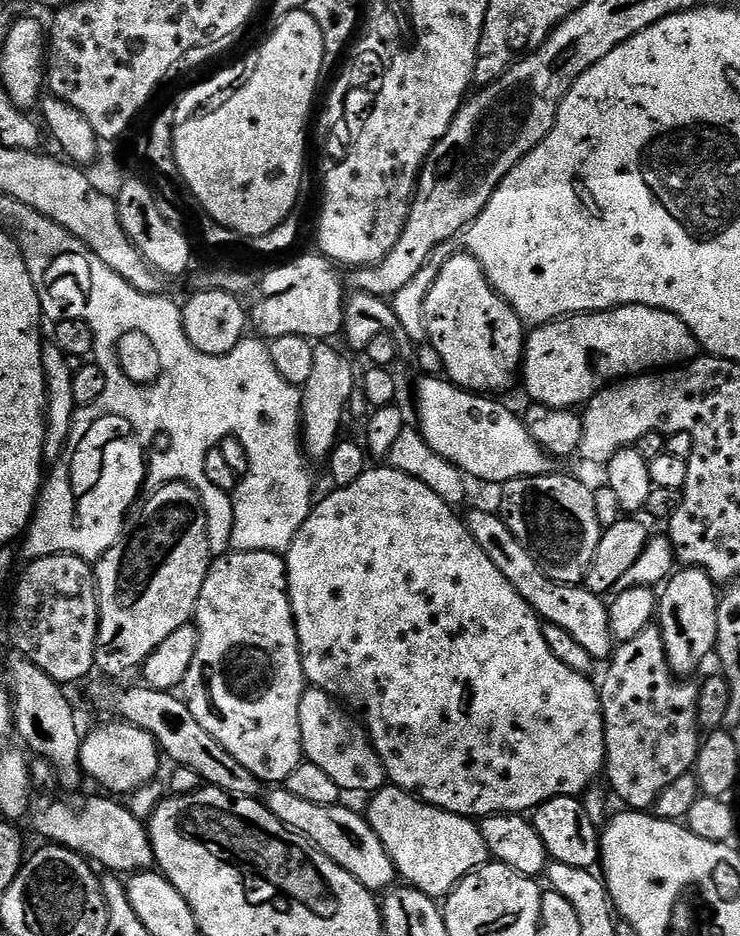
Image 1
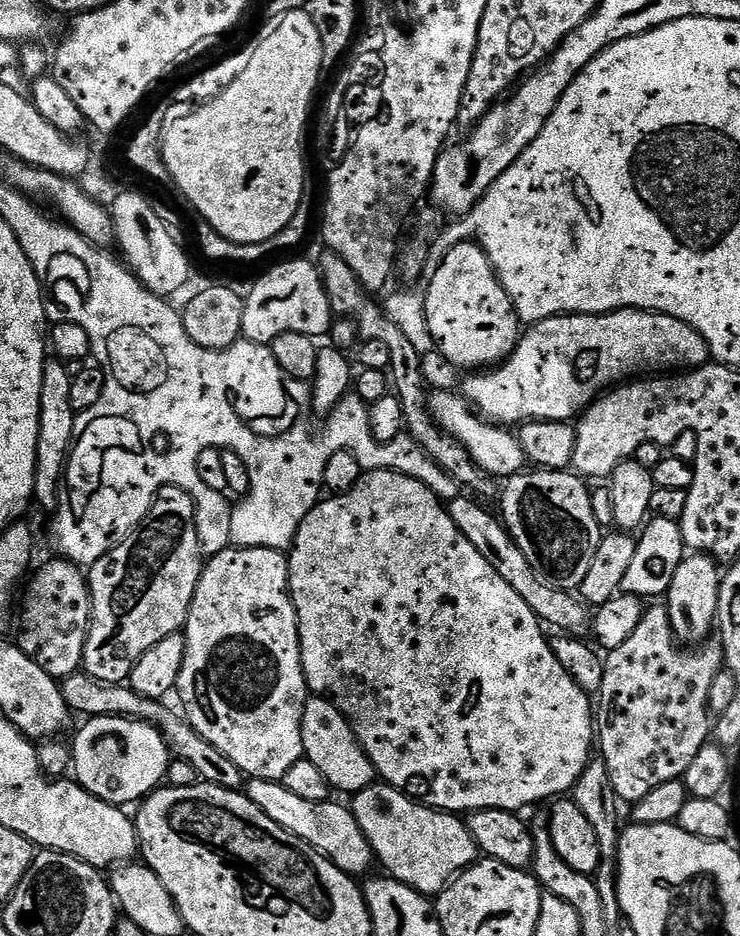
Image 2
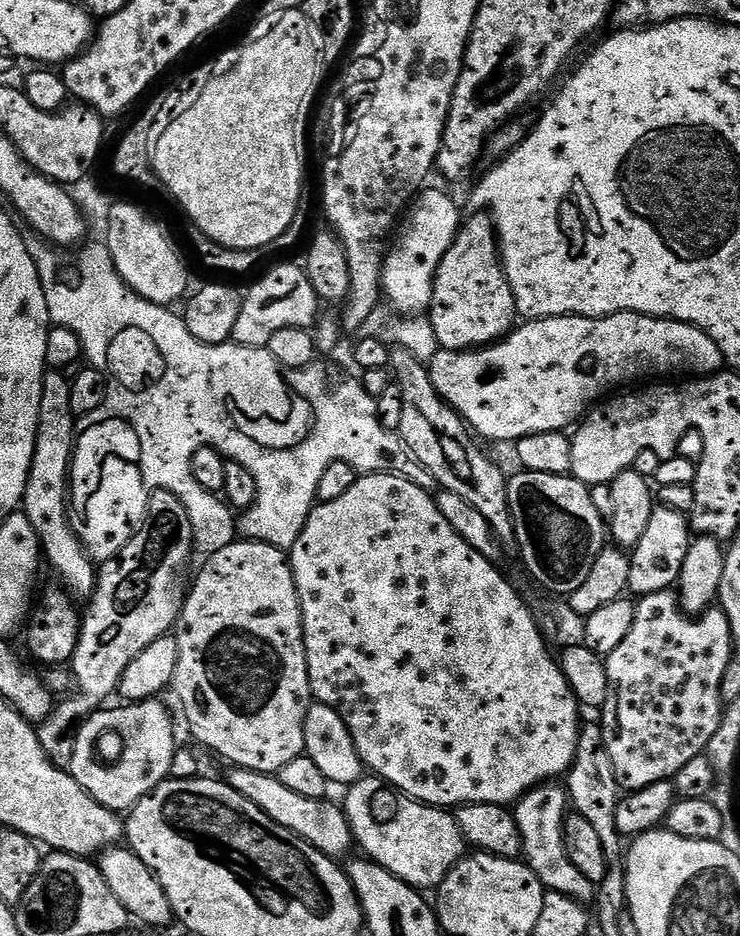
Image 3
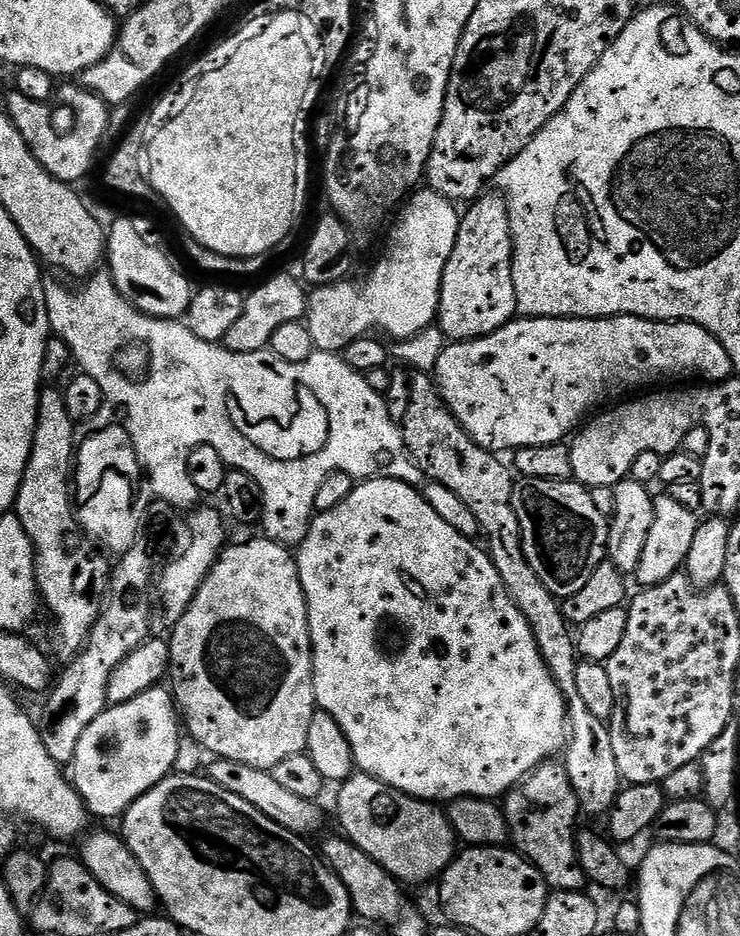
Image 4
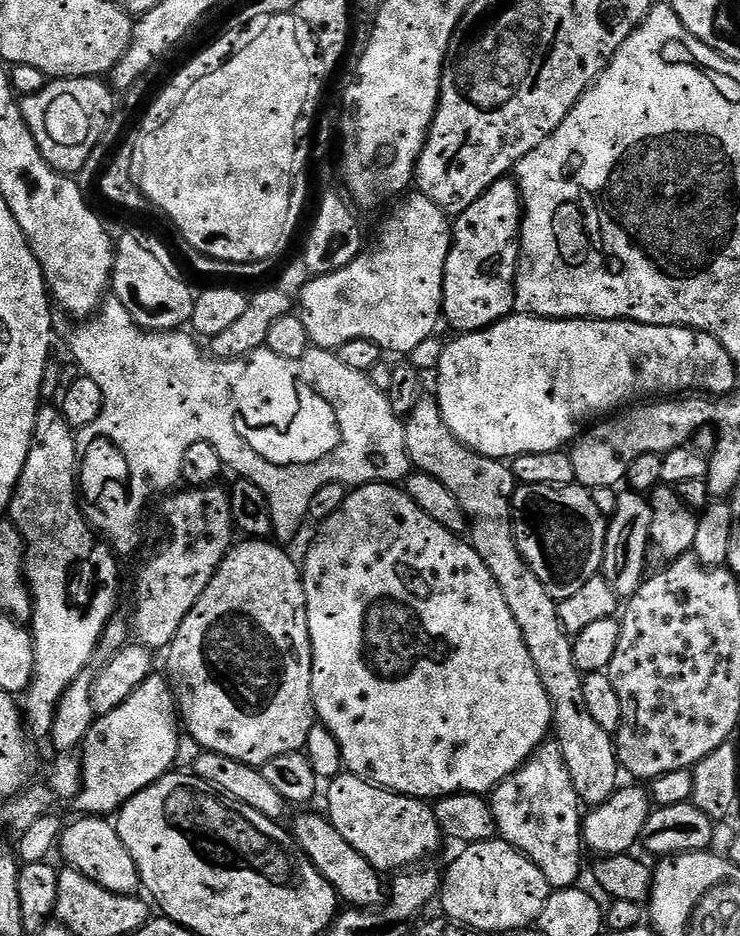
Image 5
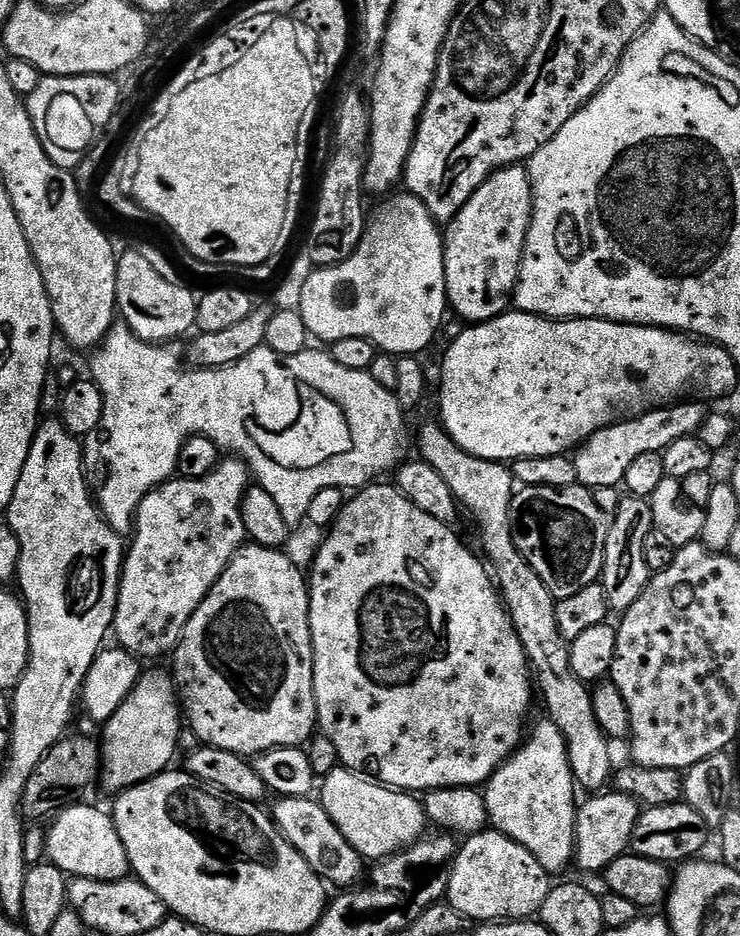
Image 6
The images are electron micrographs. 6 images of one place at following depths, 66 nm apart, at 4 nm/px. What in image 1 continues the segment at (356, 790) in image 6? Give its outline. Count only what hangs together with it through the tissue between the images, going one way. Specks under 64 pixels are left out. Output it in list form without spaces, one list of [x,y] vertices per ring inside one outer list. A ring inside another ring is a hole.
[[[395,786],[381,788],[369,800],[368,825],[378,834],[397,873],[422,894],[447,897],[464,877],[489,863],[488,847],[475,819],[425,804],[413,793]]]

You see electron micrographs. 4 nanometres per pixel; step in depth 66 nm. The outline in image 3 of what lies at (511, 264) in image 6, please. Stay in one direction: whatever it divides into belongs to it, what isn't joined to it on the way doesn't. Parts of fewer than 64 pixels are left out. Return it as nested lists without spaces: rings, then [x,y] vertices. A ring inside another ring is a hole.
[[[484,210],[477,211],[477,216],[472,216],[463,221],[459,228],[459,232],[456,235],[456,240],[446,250],[445,256],[441,260],[441,264],[437,268],[436,278],[433,282],[433,298],[432,305],[430,307],[430,319],[433,324],[434,333],[437,335],[438,342],[440,343],[441,349],[449,348],[455,352],[467,352],[473,348],[482,348],[490,344],[496,343],[497,340],[504,339],[509,332],[512,331],[514,325],[518,320],[518,313],[516,310],[516,299],[512,293],[512,287],[510,282],[506,278],[504,273],[504,262],[500,259],[500,244],[498,243],[498,237],[496,235],[496,225],[489,213]]]

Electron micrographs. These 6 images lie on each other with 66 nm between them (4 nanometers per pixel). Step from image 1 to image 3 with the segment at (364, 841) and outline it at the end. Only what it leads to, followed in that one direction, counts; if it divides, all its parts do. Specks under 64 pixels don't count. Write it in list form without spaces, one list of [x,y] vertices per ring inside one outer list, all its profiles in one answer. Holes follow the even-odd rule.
[[[235,766],[227,770],[229,772],[228,776],[226,775],[226,783],[234,790],[238,790],[238,794],[246,798],[246,802],[254,802],[254,806],[258,806],[258,810],[262,810],[271,820],[278,822],[278,826],[286,826],[286,830],[314,846],[324,856],[347,857],[349,855],[347,852],[354,848],[352,831],[344,816],[344,809],[339,803],[331,804],[331,799],[328,798],[322,800],[305,798],[295,790],[282,786],[279,775],[276,774],[255,772],[249,768]]]

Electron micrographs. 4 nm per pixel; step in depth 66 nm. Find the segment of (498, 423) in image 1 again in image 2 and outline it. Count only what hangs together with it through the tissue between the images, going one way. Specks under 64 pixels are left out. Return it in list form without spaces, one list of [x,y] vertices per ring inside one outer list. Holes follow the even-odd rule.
[[[436,390],[429,395],[428,408],[436,425],[452,439],[457,440],[470,454],[470,458],[483,472],[493,478],[515,476],[526,468],[524,451],[520,445],[519,435],[507,427],[493,424],[477,414],[470,407],[463,395],[452,390]]]

